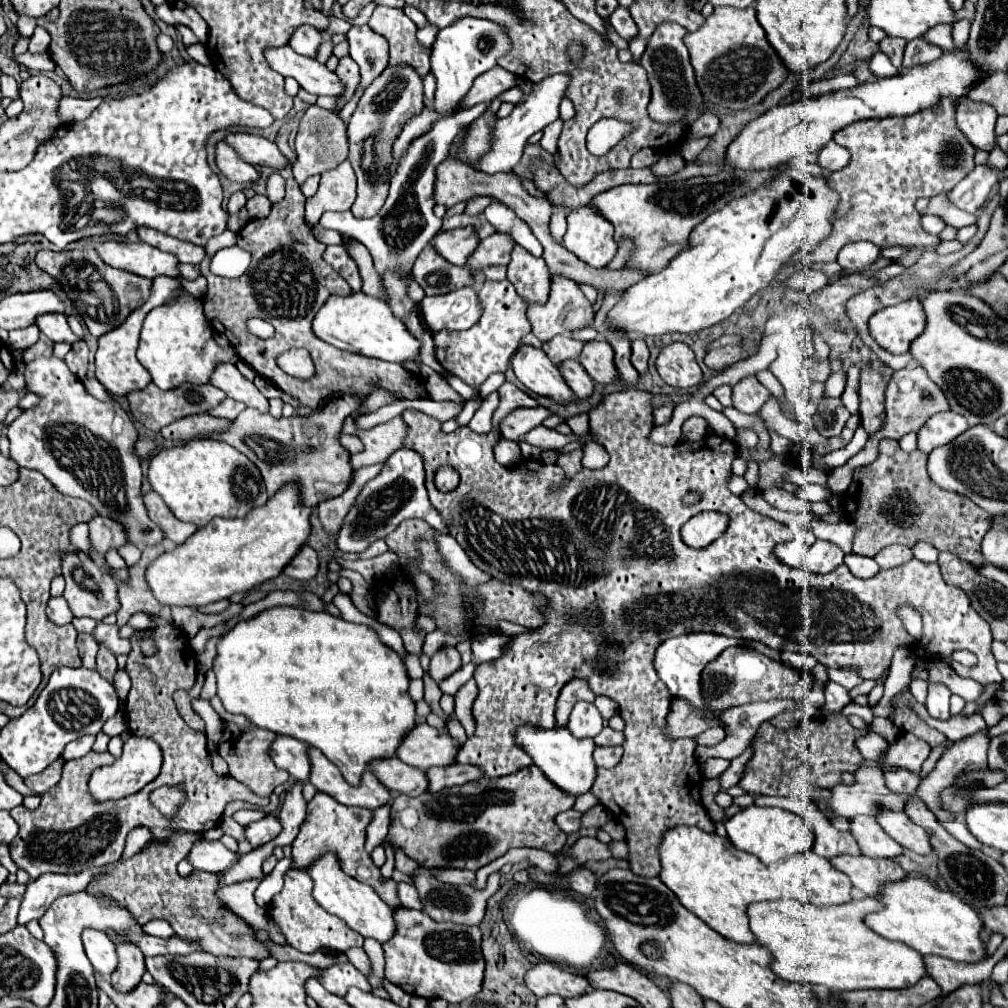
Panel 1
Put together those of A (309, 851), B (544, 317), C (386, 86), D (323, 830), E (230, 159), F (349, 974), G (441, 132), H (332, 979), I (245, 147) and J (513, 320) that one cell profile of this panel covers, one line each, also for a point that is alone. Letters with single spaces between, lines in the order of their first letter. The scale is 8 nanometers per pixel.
A D
B
C
E
F H
G
I
J

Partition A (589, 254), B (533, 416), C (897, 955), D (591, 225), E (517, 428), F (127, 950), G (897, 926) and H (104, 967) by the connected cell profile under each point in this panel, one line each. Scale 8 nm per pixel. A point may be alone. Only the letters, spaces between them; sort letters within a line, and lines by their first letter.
A D
B E
C
F
G
H

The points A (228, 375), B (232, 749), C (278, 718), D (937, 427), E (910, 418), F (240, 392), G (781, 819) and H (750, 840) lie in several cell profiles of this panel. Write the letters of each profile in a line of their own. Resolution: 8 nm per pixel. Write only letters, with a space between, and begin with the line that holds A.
A F
B
C
D
E
G H

